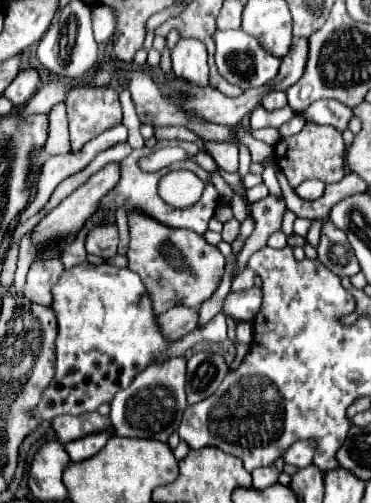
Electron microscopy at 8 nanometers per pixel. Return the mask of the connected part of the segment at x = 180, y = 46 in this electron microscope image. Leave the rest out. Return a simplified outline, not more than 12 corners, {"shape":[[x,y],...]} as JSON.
{"shape":[[179,38],[171,50],[175,76],[209,84],[207,48]]}

